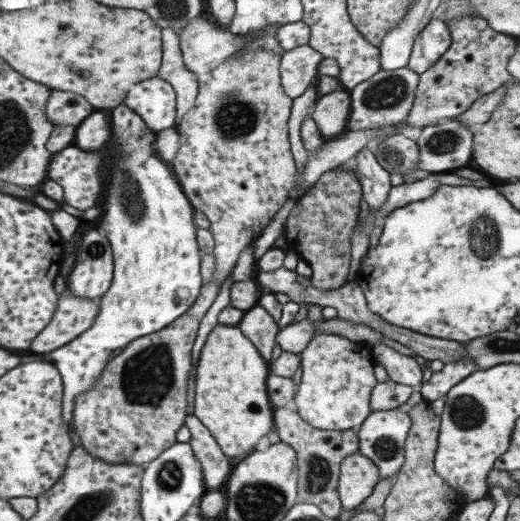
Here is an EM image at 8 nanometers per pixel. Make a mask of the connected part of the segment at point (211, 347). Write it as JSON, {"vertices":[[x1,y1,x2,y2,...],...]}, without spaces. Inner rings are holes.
{"vertices":[[216,325,208,334,198,360,195,386,195,412,202,423,210,429,228,457,246,459,254,450,265,444,266,435,276,428,276,412,269,396,270,362,239,325]]}

